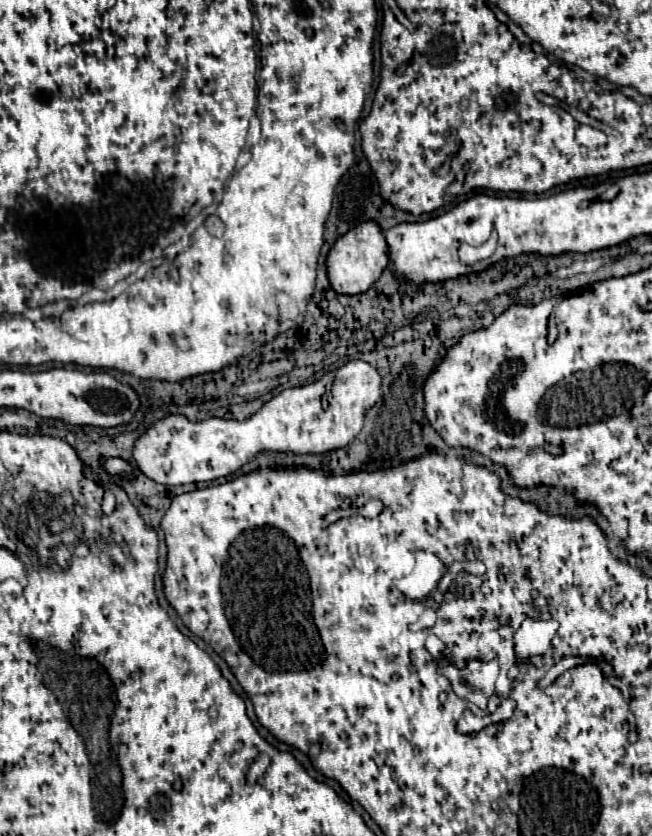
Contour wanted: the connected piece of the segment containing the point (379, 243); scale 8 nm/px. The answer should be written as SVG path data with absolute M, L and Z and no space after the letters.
M366 221L350 229L346 235L342 235L330 249L328 279L336 293L346 293L346 295L364 293L382 275L388 263L390 263L390 251L388 251L388 243L384 239L382 229L374 221Z

